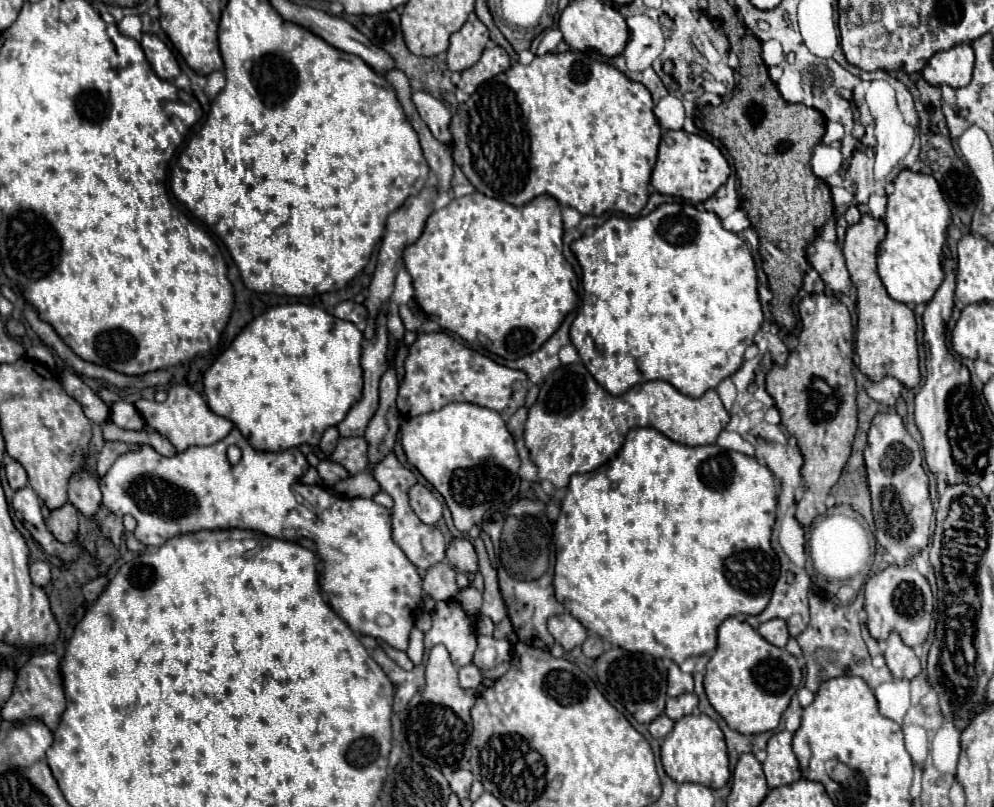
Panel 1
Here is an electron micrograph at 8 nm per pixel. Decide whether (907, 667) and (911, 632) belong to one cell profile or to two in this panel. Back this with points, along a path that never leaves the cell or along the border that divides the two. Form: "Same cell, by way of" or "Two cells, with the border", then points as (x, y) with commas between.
Two cells, with the border (883, 644), (888, 640), (888, 637), (890, 636), (890, 633), (892, 631), (897, 631), (901, 635), (902, 641), (906, 643), (908, 647), (916, 649)

